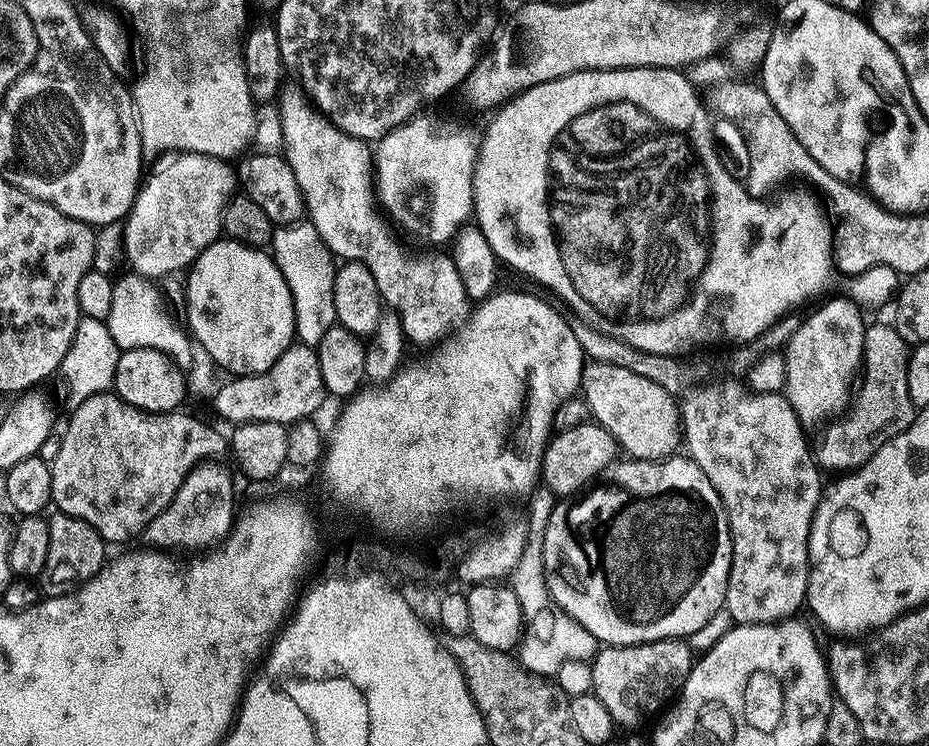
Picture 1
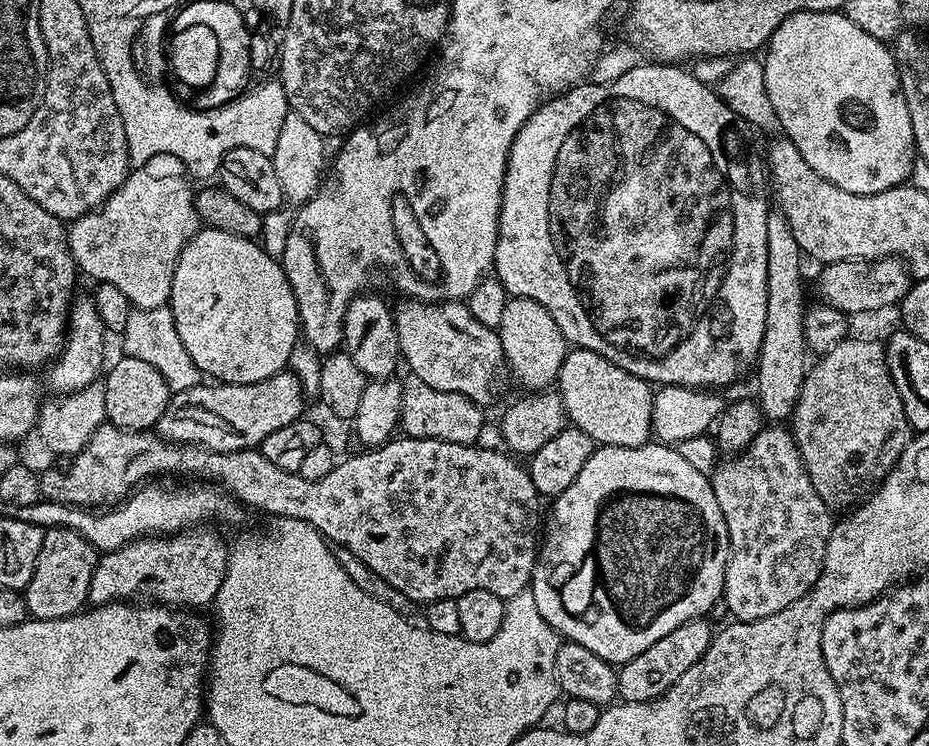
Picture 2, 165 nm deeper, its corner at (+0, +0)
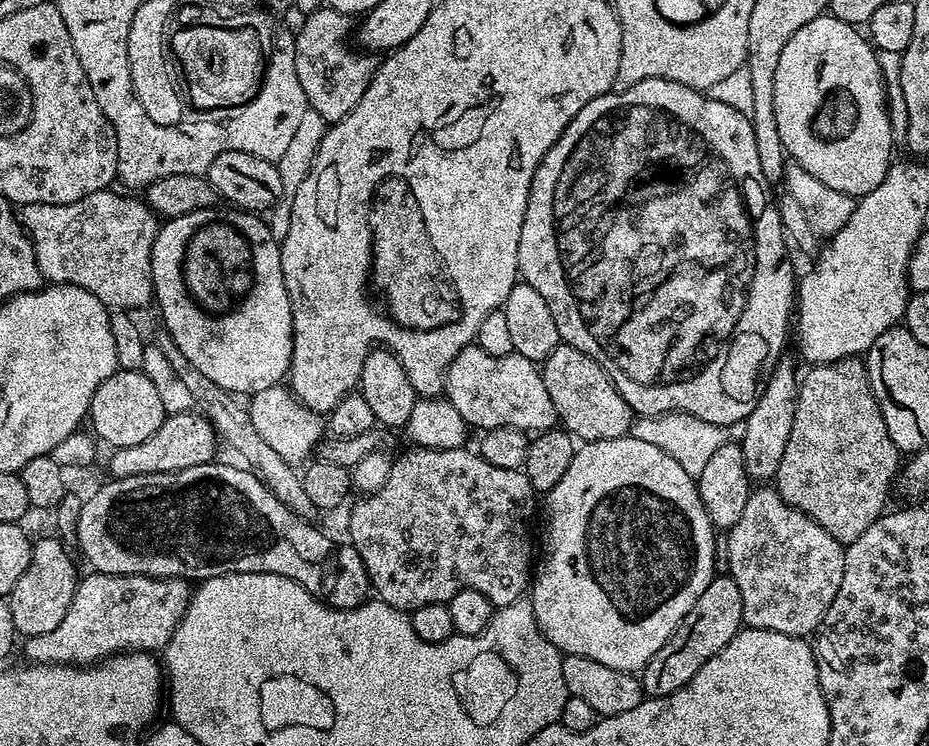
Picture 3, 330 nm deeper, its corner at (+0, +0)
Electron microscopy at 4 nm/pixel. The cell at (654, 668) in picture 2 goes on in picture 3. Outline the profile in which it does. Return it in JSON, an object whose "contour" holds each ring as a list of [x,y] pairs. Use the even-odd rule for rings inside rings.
{"contour":[[[727,574],[713,575],[710,586],[702,590],[698,602],[694,602],[690,614],[686,614],[666,646],[662,646],[662,650],[658,650],[658,654],[654,654],[654,658],[650,658],[648,665],[643,668],[645,697],[674,694],[674,690],[686,686],[686,682],[690,682],[690,678],[694,678],[694,674],[698,674],[698,670],[702,670],[702,666],[706,666],[706,662],[710,662],[718,650],[726,647],[743,627],[742,593],[738,590],[738,582],[734,582]]]}

